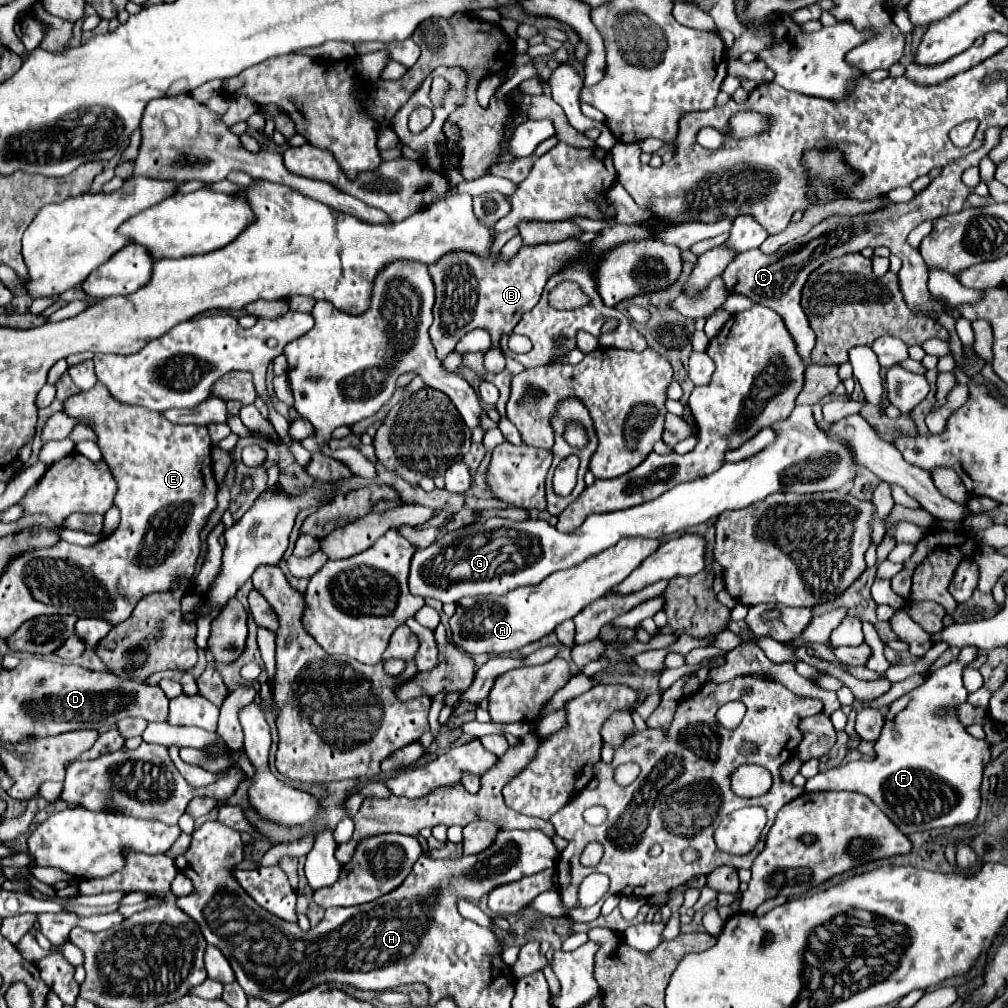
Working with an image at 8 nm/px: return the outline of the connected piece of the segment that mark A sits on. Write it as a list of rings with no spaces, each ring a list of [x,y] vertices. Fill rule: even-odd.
[[[627,536],[621,538],[613,548],[599,552],[585,560],[585,564],[577,564],[577,568],[567,568],[547,576],[537,586],[517,588],[505,596],[475,596],[463,598],[457,602],[457,612],[451,616],[449,624],[453,630],[453,640],[471,654],[481,652],[513,652],[519,650],[543,636],[551,634],[557,624],[577,616],[581,608],[591,604],[593,600],[605,596],[611,588],[621,584],[641,562],[651,556],[659,548],[661,540],[647,540],[643,536]]]

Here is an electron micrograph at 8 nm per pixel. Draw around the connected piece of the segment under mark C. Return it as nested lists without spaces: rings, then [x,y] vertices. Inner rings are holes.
[[[989,128],[985,132],[985,140],[983,140],[981,148],[977,148],[977,152],[971,152],[969,156],[963,156],[961,160],[949,162],[945,166],[945,170],[941,172],[941,176],[935,178],[909,204],[889,204],[889,206],[875,210],[871,214],[859,214],[853,218],[833,216],[833,218],[823,220],[821,224],[813,226],[811,232],[807,232],[805,236],[781,246],[779,252],[775,252],[775,254],[763,254],[761,250],[741,252],[735,258],[735,262],[727,266],[727,270],[723,274],[723,282],[725,282],[727,292],[743,294],[743,296],[751,298],[753,302],[775,310],[785,320],[785,328],[789,328],[793,342],[797,344],[797,354],[801,356],[801,360],[805,360],[805,364],[811,364],[811,350],[815,346],[815,332],[811,330],[809,320],[805,318],[805,312],[799,306],[801,288],[815,268],[819,268],[823,262],[829,262],[833,258],[839,258],[845,254],[857,254],[863,248],[887,246],[891,250],[891,254],[895,254],[903,260],[903,268],[899,272],[899,278],[901,278],[901,292],[903,292],[907,304],[915,312],[921,312],[921,314],[929,314],[929,310],[943,310],[937,302],[929,300],[931,294],[927,290],[927,264],[925,264],[925,260],[921,260],[919,250],[909,246],[905,240],[907,240],[907,234],[913,228],[917,228],[921,222],[935,220],[939,216],[955,214],[955,212],[963,210],[963,204],[965,204],[971,188],[967,188],[961,182],[961,174],[963,174],[963,170],[967,170],[971,166],[979,166],[981,158],[987,156],[993,146],[997,146],[999,134],[1001,134],[1001,128]]]

